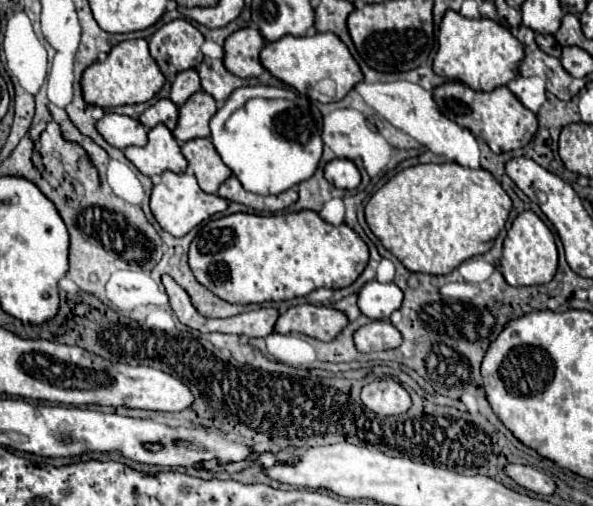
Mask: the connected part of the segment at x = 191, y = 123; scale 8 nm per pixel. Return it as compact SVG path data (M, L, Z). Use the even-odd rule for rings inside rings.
M198 91L194 93L182 107L178 127L172 131L180 143L186 143L196 137L208 137L210 127L208 121L216 113L216 101L210 93Z

